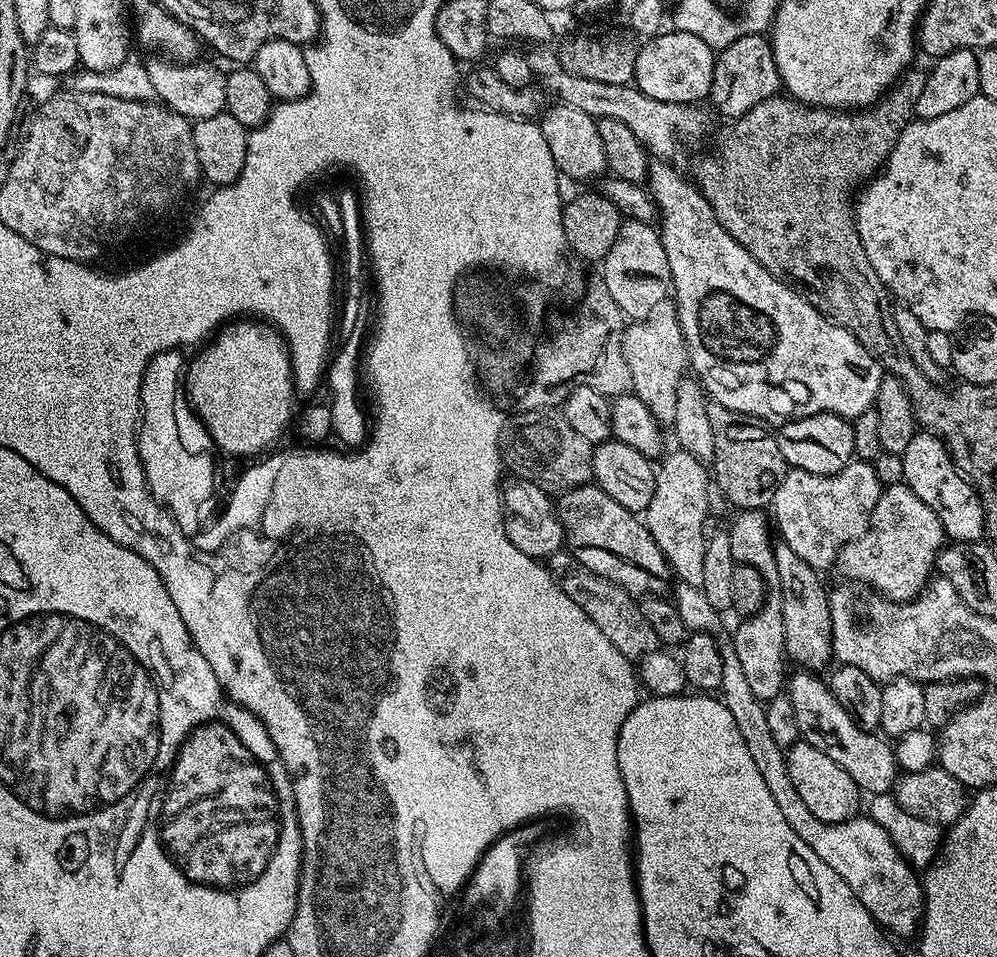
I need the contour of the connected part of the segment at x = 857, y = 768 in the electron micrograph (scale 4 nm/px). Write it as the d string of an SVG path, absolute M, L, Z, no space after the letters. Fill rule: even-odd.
M796 670L786 680L786 695L794 706L794 718L800 731L800 740L826 754L826 758L838 762L850 778L860 787L861 793L891 793L898 779L898 765L893 745L883 735L859 728L842 710L838 698L829 690L827 683L815 671Z

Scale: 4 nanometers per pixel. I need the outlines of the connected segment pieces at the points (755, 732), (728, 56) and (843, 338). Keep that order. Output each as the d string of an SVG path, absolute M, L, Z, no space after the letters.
M677 583L675 588L674 603L678 614L682 614L682 622L688 627L689 633L706 632L716 639L718 654L722 654L722 682L718 689L719 695L730 714L734 714L734 722L738 722L742 739L746 741L746 747L754 757L754 766L758 766L787 824L792 827L794 834L798 834L798 838L802 838L802 842L810 846L810 850L814 850L814 854L818 854L818 858L822 858L822 862L826 862L826 866L830 866L830 870L834 870L834 874L838 874L838 878L842 878L842 882L846 882L846 886L850 886L850 890L854 890L858 902L866 906L868 913L876 919L881 928L893 937L915 937L924 918L924 890L917 869L899 852L890 834L867 815L857 814L846 822L831 824L822 822L822 818L814 818L814 814L810 814L806 802L802 802L798 790L794 790L794 782L790 782L785 749L780 748L778 742L774 742L774 737L770 735L766 722L765 701L754 698L753 692L750 691L750 685L747 684L742 666L738 662L738 654L734 654L732 632L724 629L724 624L720 621L721 613L717 612L714 606L710 606L702 588L682 583Z
M764 34L753 35L740 37L730 42L730 46L719 49L708 96L722 115L735 118L758 106L758 102L777 95L781 88L778 66L774 62L769 37Z
M656 158L649 163L646 187L648 193L652 195L652 201L656 203L660 241L662 246L666 246L666 258L670 261L670 278L672 279L670 292L676 301L678 322L688 347L688 362L695 379L700 381L705 393L724 408L732 408L736 412L745 412L748 416L755 416L764 422L797 420L803 416L813 416L819 412L855 418L862 414L862 410L873 407L876 403L878 386L883 382L886 375L881 361L868 352L866 346L858 338L854 338L854 334L850 334L850 330L846 330L842 325L835 324L827 316L822 315L808 301L807 295L803 291L797 290L793 285L779 280L777 276L767 272L741 244L734 242L734 238L730 238L730 234L724 229L722 222L718 222L710 202L706 202L706 198L700 193L700 189L696 187L695 183L692 183L689 179L688 181L683 180L668 164L671 163L664 158Z

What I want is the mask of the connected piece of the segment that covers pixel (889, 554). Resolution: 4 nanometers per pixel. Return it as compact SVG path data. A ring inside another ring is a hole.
M889 484L874 506L866 534L840 551L838 569L845 581L867 584L889 600L912 600L933 579L936 558L945 544L944 527L938 514L934 514L907 484Z

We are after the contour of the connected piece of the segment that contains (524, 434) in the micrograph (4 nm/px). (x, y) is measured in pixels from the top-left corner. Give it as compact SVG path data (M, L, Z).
M552 410L539 412L517 411L516 416L508 416L500 429L500 458L505 469L513 477L532 480L549 489L567 490L580 488L592 480L593 445L570 426L563 415Z

